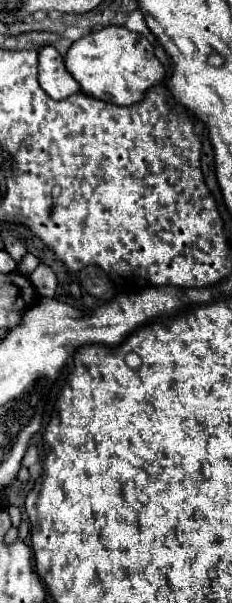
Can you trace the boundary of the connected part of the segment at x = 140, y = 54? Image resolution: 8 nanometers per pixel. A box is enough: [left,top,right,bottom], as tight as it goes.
[65,26,165,106]

